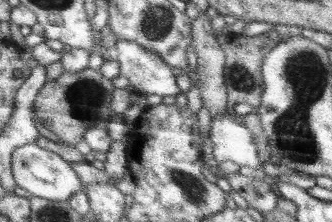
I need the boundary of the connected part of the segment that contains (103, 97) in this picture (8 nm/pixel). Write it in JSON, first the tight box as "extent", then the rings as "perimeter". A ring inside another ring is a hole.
{"extent":[33,67,114,145],"perimeter":[[[88,67],[74,73],[64,70],[57,79],[47,81],[40,88],[33,111],[42,126],[58,136],[59,141],[74,145],[84,139],[87,129],[98,125],[98,121],[109,121],[112,113],[110,100],[114,90],[111,80],[100,75],[97,69]]]}

